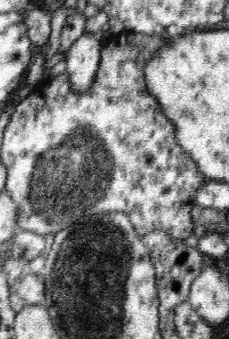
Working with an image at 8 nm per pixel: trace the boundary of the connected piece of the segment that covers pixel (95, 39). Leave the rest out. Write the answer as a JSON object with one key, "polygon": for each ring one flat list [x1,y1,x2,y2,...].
{"polygon":[[84,31,65,55,70,88,79,95,87,93,91,83,95,83,95,71,101,63,102,39,98,34]]}

